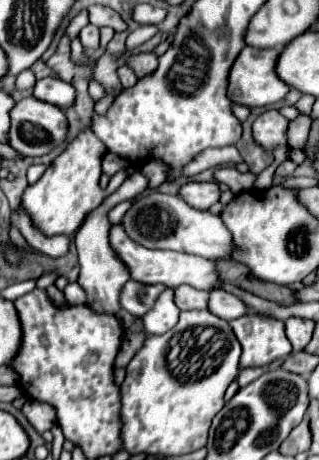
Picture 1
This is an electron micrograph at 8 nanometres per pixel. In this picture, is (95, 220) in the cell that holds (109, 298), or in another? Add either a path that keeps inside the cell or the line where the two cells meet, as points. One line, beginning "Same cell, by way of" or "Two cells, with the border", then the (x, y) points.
Same cell, by way of (110, 294), (98, 277)

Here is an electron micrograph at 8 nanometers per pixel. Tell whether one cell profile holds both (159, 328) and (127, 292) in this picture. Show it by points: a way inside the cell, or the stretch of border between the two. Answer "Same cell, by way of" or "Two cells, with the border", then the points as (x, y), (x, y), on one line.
Two cells, with the border (142, 319), (143, 316), (146, 316), (147, 312), (149, 312), (149, 310), (153, 308), (156, 299), (169, 288)

